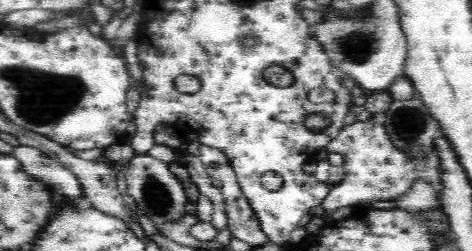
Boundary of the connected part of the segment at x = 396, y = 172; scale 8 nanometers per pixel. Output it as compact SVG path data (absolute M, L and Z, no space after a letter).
M371 119L345 126L325 149L328 154L338 154L344 158L342 167L345 171L339 183L328 183L328 196L321 204L321 215L326 223L333 222L327 216L340 207L350 205L358 210L361 206L377 200L397 199L409 189L412 179L418 175L418 166L414 166L394 148L385 126L376 125Z

